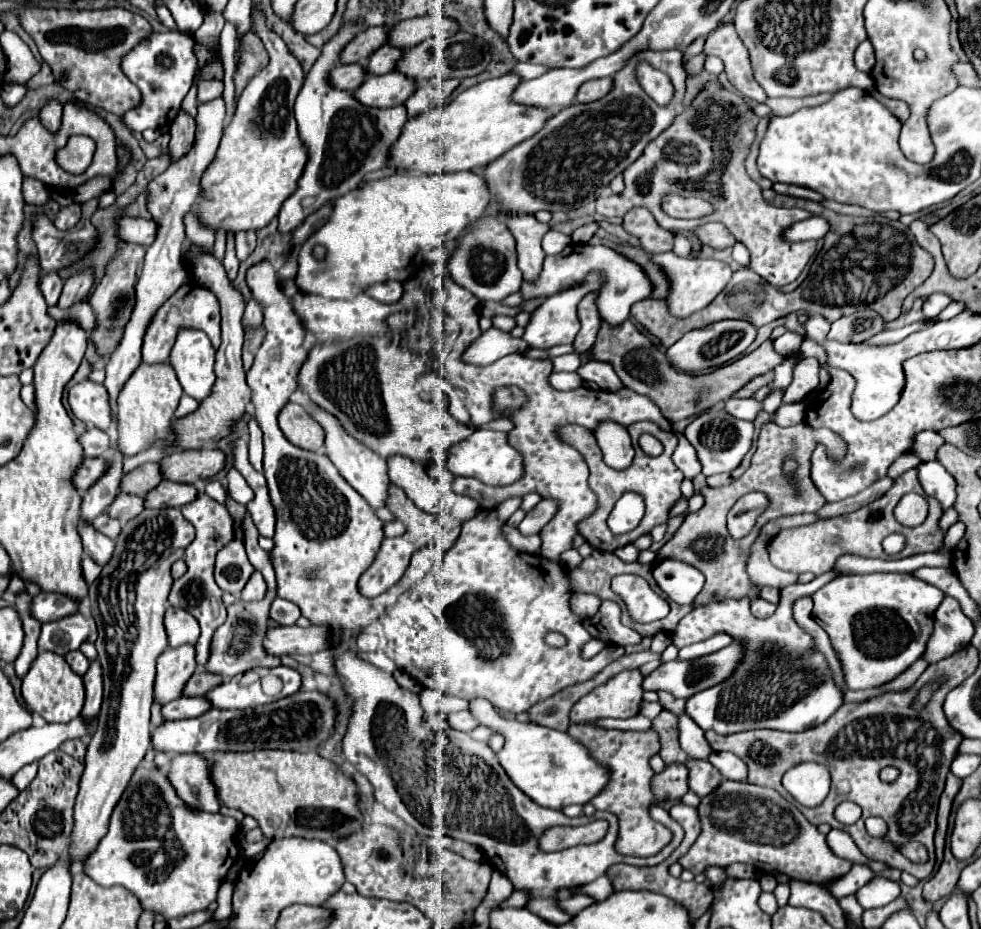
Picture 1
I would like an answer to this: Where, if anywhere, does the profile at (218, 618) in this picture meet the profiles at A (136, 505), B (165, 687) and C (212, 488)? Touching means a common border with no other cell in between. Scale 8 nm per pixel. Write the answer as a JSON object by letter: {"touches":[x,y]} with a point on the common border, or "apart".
{"A":"apart","B":{"touches":[195,656]},"C":{"touches":[213,498]}}

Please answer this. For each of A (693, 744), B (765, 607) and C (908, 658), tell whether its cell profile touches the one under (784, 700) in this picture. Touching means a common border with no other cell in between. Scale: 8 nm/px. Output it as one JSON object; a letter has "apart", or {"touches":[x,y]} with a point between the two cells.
{"A":{"touches":[693,721]},"B":{"touches":[759,617]},"C":{"touches":[825,583]}}

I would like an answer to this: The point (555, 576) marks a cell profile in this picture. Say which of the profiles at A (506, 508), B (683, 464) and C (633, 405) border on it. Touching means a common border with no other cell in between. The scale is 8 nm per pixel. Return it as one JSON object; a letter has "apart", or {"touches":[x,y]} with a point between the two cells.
{"A":{"touches":[498,517]},"B":"apart","C":{"touches":[467,496]}}

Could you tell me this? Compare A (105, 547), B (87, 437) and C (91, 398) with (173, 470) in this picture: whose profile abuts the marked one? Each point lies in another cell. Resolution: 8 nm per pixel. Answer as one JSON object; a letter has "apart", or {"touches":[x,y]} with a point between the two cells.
{"A":"apart","B":"apart","C":"apart"}

